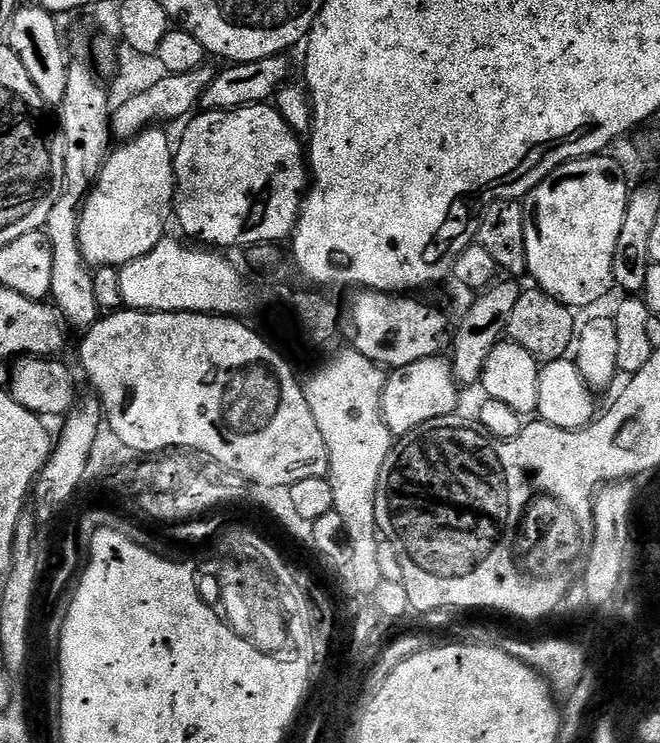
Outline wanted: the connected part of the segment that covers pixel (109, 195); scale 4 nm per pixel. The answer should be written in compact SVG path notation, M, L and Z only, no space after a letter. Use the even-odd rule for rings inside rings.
M153 126L145 128L137 136L133 136L130 140L125 140L119 145L120 149L113 151L108 159L104 162L104 169L100 172L100 177L96 180L96 185L92 187L92 192L88 196L88 201L84 203L84 212L80 215L80 249L84 255L84 260L90 266L123 266L134 262L138 258L142 258L146 254L150 254L150 250L154 250L154 246L158 246L158 242L165 239L166 232L164 227L167 226L168 220L174 216L174 201L176 198L176 165L174 163L174 144L168 141L168 136L163 132L163 127Z

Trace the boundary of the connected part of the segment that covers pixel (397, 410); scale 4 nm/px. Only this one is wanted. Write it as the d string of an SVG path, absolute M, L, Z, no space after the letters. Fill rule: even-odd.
M443 355L422 358L422 362L410 362L410 366L393 368L387 373L380 409L393 437L399 438L426 422L453 415L460 400L459 391L452 365Z

